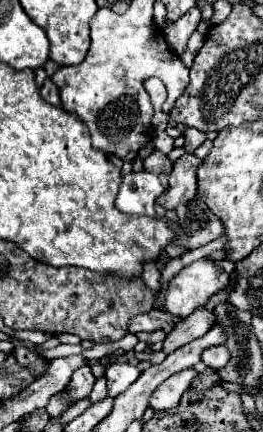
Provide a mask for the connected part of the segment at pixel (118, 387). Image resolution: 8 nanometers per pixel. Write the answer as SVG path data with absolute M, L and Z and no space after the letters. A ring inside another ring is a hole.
M115 363L107 367L107 397L117 397L123 393L131 383L137 381L139 369L131 363Z

